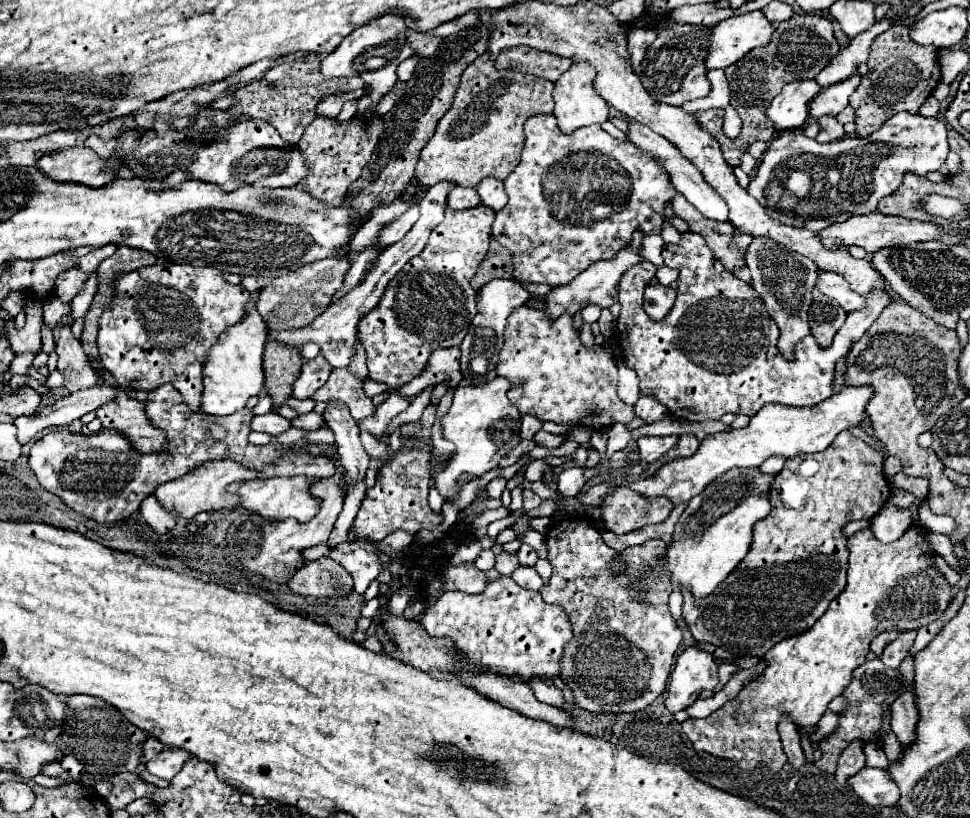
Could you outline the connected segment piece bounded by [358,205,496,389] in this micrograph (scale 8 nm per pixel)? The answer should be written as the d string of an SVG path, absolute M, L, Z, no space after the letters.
M484 205L464 211L446 209L444 221L438 227L434 227L434 233L430 233L424 251L410 259L408 265L404 265L404 269L398 271L394 279L390 279L378 307L370 311L366 317L362 317L362 321L358 323L358 339L366 347L366 363L372 379L382 381L392 389L398 389L422 373L432 351L462 343L476 315L476 291L472 289L470 281L488 251L494 215L496 213Z

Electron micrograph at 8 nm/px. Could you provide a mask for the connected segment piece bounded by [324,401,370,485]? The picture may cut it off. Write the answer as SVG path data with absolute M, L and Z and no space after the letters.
M328 401L324 421L334 431L338 455L342 459L342 465L346 467L346 485L364 479L370 457L360 443L358 423L352 419L348 405L340 401Z

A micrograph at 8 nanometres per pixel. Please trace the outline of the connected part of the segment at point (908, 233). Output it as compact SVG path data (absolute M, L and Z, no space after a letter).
M878 211L868 213L868 215L856 215L844 223L834 223L826 229L822 229L818 233L818 239L822 241L824 247L862 247L866 253L876 253L882 247L894 247L894 245L908 245L912 241L932 241L938 239L942 235L942 231L932 225L932 223L920 223L920 221L910 221L910 219L902 219L902 217L890 217L890 215L882 215Z

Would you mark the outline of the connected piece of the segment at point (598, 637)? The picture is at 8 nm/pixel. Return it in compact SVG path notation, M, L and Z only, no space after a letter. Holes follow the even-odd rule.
M568 513L566 519L570 521L552 521L546 531L552 579L550 585L540 589L546 603L560 605L568 613L574 633L570 643L566 643L560 675L570 675L566 685L574 691L574 703L580 709L596 713L640 711L666 691L666 679L682 641L682 631L668 611L668 595L674 589L672 583L655 578L650 580L646 596L633 597L628 592L630 585L649 579L645 569L658 555L666 553L666 545L660 539L652 539L646 545L624 549L628 569L624 577L612 577L608 563L616 557L616 551L602 541L596 523L580 513ZM586 681L594 683L594 687L586 689Z

